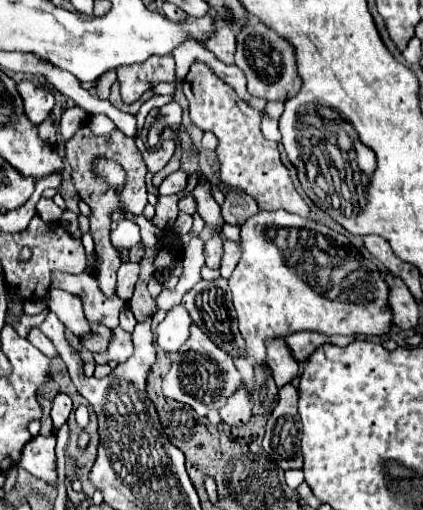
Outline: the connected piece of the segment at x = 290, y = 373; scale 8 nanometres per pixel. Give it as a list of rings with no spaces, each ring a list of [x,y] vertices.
[[[276,337],[276,341],[268,341],[268,357],[266,367],[272,373],[272,379],[278,387],[290,383],[298,375],[298,361],[288,353],[284,345],[284,337]]]

